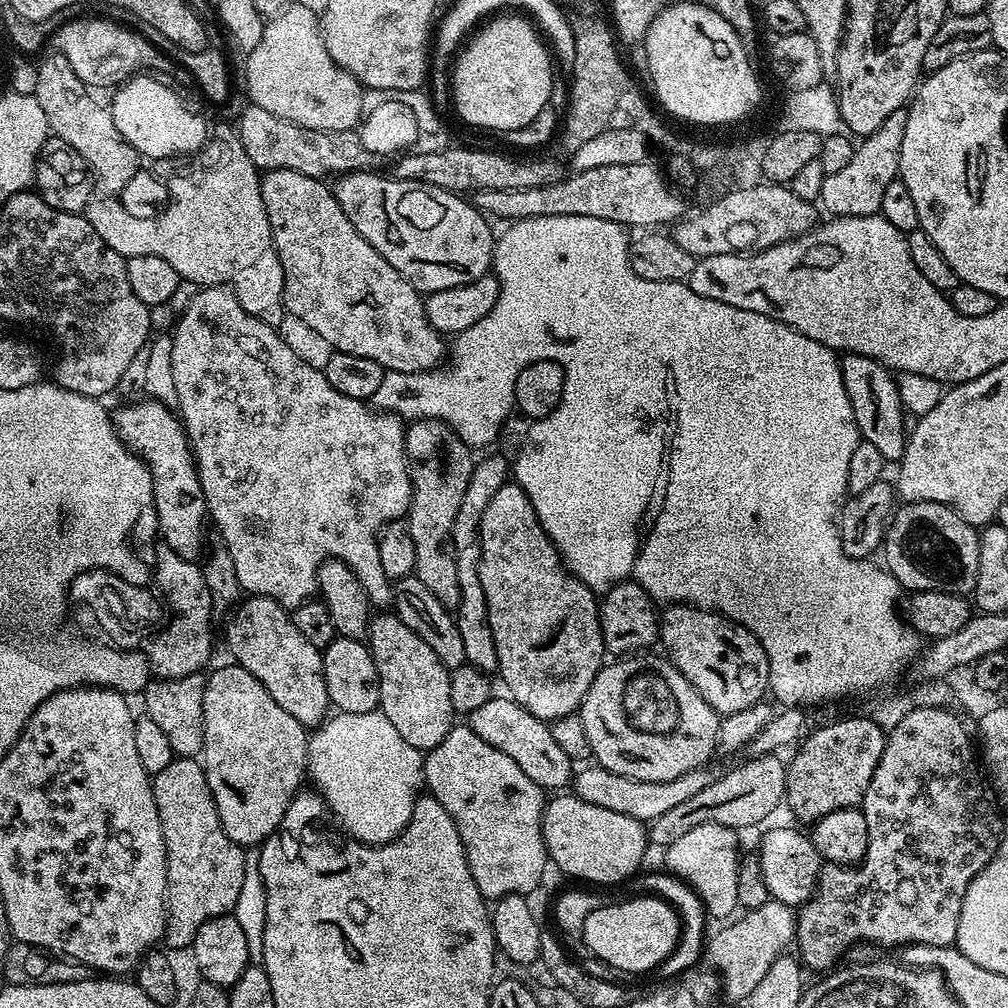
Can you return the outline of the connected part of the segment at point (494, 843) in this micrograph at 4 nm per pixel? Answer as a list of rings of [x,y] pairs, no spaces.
[[[464,722],[452,727],[450,734],[446,734],[438,746],[427,749],[424,784],[432,797],[442,802],[442,810],[454,818],[454,826],[458,826],[458,834],[466,850],[470,874],[474,874],[480,893],[485,898],[532,894],[544,876],[544,867],[550,864],[542,834],[545,789],[539,788],[522,771],[522,766],[518,766],[518,762],[513,762],[507,754],[502,754],[502,750],[494,750],[490,742],[482,742],[482,738],[478,738],[478,734],[474,734],[474,730]]]

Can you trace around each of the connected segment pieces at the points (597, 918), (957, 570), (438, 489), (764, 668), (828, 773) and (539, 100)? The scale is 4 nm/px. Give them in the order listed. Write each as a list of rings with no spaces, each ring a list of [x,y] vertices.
[[[636,894],[633,900],[620,900],[617,904],[607,902],[600,909],[594,910],[586,919],[582,941],[604,964],[617,968],[620,972],[652,972],[675,950],[680,936],[680,919],[675,908],[657,895]]]
[[[905,503],[897,507],[884,534],[883,563],[901,589],[913,592],[972,594],[978,578],[980,533],[945,504]]]
[[[413,420],[407,425],[406,435],[408,470],[412,473],[412,505],[408,507],[406,523],[410,538],[414,538],[414,574],[444,608],[454,610],[460,601],[460,591],[452,531],[454,518],[458,518],[458,506],[462,506],[466,486],[470,486],[474,452],[460,441],[455,427],[444,420]]]
[[[693,604],[667,605],[659,613],[658,623],[658,644],[664,647],[663,655],[721,717],[761,703],[770,688],[768,659],[750,630]]]
[[[848,716],[815,728],[799,741],[792,761],[787,761],[788,781],[784,787],[786,808],[788,804],[798,819],[807,822],[818,821],[834,810],[863,805],[866,786],[874,778],[886,739],[885,729],[864,716]]]
[[[500,14],[480,25],[468,37],[450,68],[450,91],[454,112],[476,128],[493,128],[507,134],[534,122],[552,96],[554,56],[543,35],[531,19],[520,14]]]

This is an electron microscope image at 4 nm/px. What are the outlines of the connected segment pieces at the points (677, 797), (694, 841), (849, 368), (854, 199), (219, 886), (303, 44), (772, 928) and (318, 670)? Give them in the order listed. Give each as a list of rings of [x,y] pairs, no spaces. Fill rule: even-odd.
[[[595,762],[584,767],[588,766],[575,773],[574,794],[582,802],[602,806],[602,810],[614,810],[614,814],[626,814],[641,822],[662,818],[662,814],[668,813],[673,806],[679,806],[681,802],[694,798],[694,794],[706,790],[706,786],[713,784],[722,774],[722,768],[712,762],[703,768],[686,770],[682,778],[670,778],[670,782],[642,782],[638,778],[626,778],[626,774],[614,774]]]
[[[703,823],[702,826],[692,827],[678,838],[678,841],[665,847],[665,869],[677,878],[681,878],[699,897],[705,913],[710,917],[729,919],[736,911],[740,896],[740,866],[738,864],[737,831],[718,823]]]
[[[847,353],[840,360],[842,382],[846,386],[846,394],[850,398],[850,406],[854,410],[854,422],[858,426],[861,437],[872,443],[882,453],[885,462],[898,462],[904,456],[904,447],[908,445],[906,435],[906,413],[902,406],[902,398],[898,398],[896,376],[887,368],[883,368],[874,358],[866,358],[862,354]]]
[[[904,108],[894,110],[886,122],[869,136],[863,137],[856,144],[854,158],[838,174],[824,177],[818,201],[819,207],[828,211],[829,217],[837,216],[874,216],[882,206],[882,193],[886,186],[897,179],[900,170],[900,147],[902,134],[906,134],[907,111]],[[824,207],[824,208],[823,208]]]
[[[173,758],[166,770],[151,777],[151,782],[168,863],[163,943],[169,944],[169,949],[187,949],[202,922],[235,913],[242,878],[246,878],[246,852],[241,845],[226,838],[199,759]]]
[[[294,2],[282,14],[271,17],[264,26],[262,39],[246,56],[246,86],[249,101],[296,125],[320,131],[355,129],[366,106],[365,91],[359,80],[338,67],[326,50],[319,15],[308,6]]]
[[[768,898],[765,901],[765,904],[758,905],[753,912],[748,912],[745,916],[737,915],[731,922],[725,923],[725,928],[714,933],[712,941],[707,941],[706,960],[708,958],[717,968],[715,971],[722,981],[722,992],[724,986],[725,994],[732,1000],[747,1001],[754,986],[758,986],[758,982],[762,982],[762,978],[766,976],[766,970],[770,970],[779,956],[785,955],[793,947],[796,938],[796,912],[777,900]]]
[[[248,596],[241,599],[231,616],[232,621],[228,624],[231,659],[250,670],[250,674],[254,674],[254,678],[266,686],[270,698],[274,698],[274,702],[278,702],[286,714],[298,718],[305,729],[312,730],[323,724],[330,712],[324,658],[321,649],[310,646],[310,642],[306,642],[306,638],[294,630],[289,609],[272,598]]]

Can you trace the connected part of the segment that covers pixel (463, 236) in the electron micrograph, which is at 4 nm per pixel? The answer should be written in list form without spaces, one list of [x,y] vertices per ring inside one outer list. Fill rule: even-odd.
[[[379,171],[346,172],[334,184],[336,201],[342,206],[342,214],[354,222],[354,230],[402,274],[416,288],[417,292],[427,294],[438,290],[450,290],[454,286],[462,286],[474,282],[478,278],[489,275],[492,266],[492,250],[494,247],[494,231],[489,217],[485,216],[475,203],[468,204],[463,195],[446,190],[438,190],[438,186],[426,186],[422,182],[406,182],[393,180],[391,175],[379,176]]]

